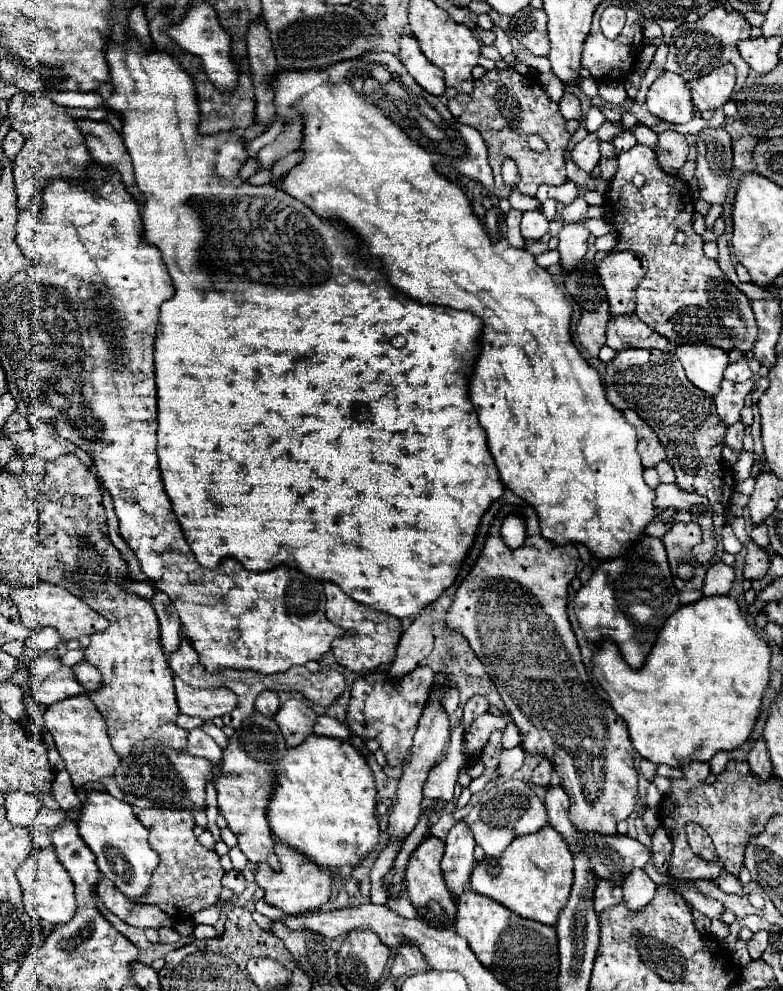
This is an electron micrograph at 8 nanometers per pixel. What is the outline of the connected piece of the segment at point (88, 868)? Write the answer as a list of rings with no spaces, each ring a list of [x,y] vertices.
[[[63,820],[53,830],[51,838],[59,862],[63,862],[65,870],[75,882],[77,906],[95,906],[93,894],[101,872],[95,864],[93,852],[87,848],[87,844],[83,844],[83,838],[77,832],[77,824],[73,820]]]

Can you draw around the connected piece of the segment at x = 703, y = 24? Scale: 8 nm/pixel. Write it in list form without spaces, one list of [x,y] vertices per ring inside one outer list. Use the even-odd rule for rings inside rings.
[[[713,8],[705,16],[701,16],[697,22],[683,24],[677,28],[677,32],[671,36],[665,68],[671,72],[683,74],[683,78],[687,82],[691,82],[699,76],[705,76],[707,72],[717,68],[719,64],[731,62],[737,68],[737,90],[741,90],[751,68],[747,66],[747,62],[741,60],[739,50],[737,50],[737,42],[741,38],[749,38],[749,34],[751,34],[751,24],[743,18],[743,14],[739,14],[737,10],[727,12],[725,8]]]

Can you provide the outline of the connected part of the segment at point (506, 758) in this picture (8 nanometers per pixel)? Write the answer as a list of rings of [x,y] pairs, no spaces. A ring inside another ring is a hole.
[[[511,748],[511,750],[503,750],[501,752],[501,766],[499,772],[511,776],[515,770],[519,770],[523,766],[523,748]]]

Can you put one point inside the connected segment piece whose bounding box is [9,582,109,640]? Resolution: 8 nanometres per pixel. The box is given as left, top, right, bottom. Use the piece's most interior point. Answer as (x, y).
(43, 604)

